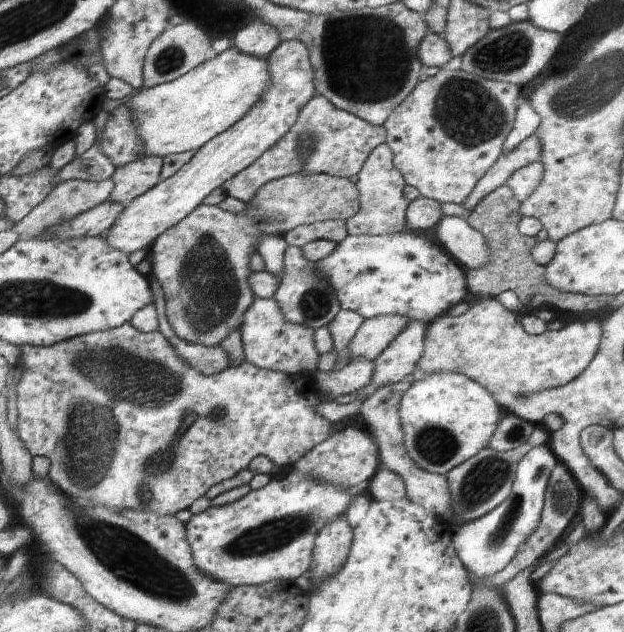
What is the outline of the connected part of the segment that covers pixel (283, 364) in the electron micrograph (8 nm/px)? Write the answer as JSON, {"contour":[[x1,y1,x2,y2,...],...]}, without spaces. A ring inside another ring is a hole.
{"contour":[[255,297,244,311,239,329,244,359,249,363,266,370,287,372,289,375,308,373,317,376,319,355,313,341,314,329,287,322,280,305,273,298]]}

